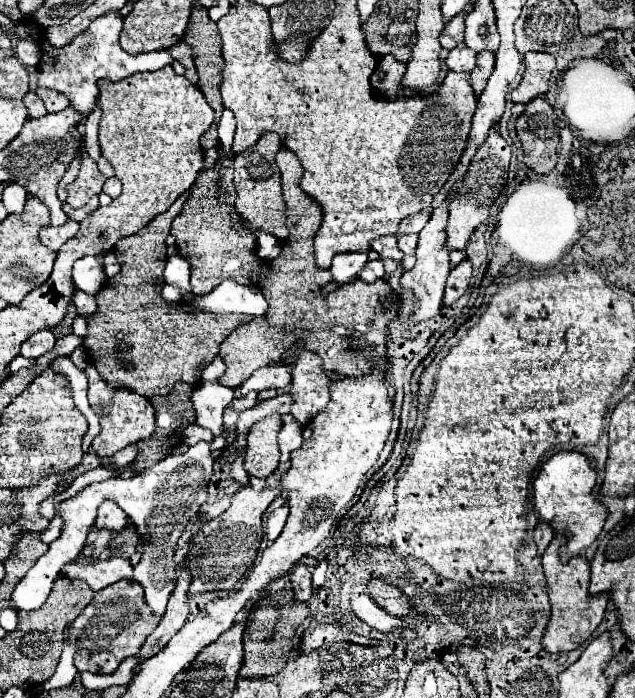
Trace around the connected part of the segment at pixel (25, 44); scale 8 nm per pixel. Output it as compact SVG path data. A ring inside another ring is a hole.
M14 38L14 42L16 42L16 54L18 54L20 62L26 66L36 66L40 60L38 44L34 40L26 40L26 38Z

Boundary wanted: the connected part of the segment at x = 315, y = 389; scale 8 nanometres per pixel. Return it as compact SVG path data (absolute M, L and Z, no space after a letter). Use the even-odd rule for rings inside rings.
M302 340L294 342L288 348L288 354L296 354L294 362L286 360L286 364L292 368L292 390L290 390L292 408L290 408L290 414L294 416L296 422L308 424L330 402L330 394L328 394L330 380L322 368L320 358L314 352L304 350Z

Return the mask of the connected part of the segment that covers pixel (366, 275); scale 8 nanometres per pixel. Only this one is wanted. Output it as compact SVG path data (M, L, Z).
M370 260L364 266L364 270L360 272L360 280L364 280L364 282L376 282L378 278L386 278L384 264L382 264L382 260Z

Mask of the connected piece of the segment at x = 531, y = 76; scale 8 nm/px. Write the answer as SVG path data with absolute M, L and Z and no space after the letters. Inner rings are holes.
M528 52L524 56L524 78L518 84L518 88L510 94L512 102L522 102L528 104L536 96L542 96L548 92L548 82L550 74L556 68L556 58L546 52Z

